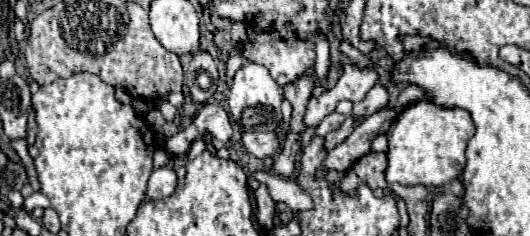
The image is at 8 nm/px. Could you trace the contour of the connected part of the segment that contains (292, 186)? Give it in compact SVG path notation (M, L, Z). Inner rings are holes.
M256 172L256 178L258 178L258 182L268 186L270 196L272 196L274 202L284 202L294 212L298 212L298 210L312 210L314 208L312 198L294 180L280 178L280 176L270 174L270 172Z

